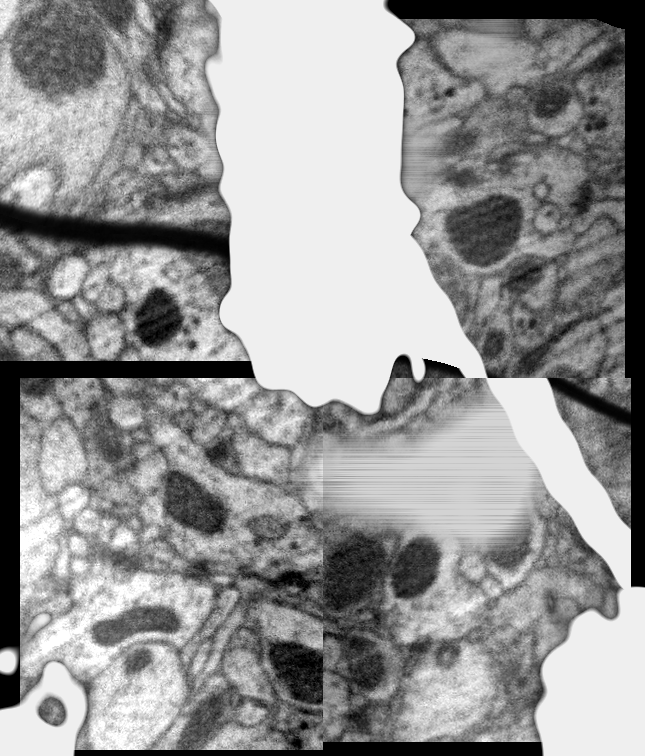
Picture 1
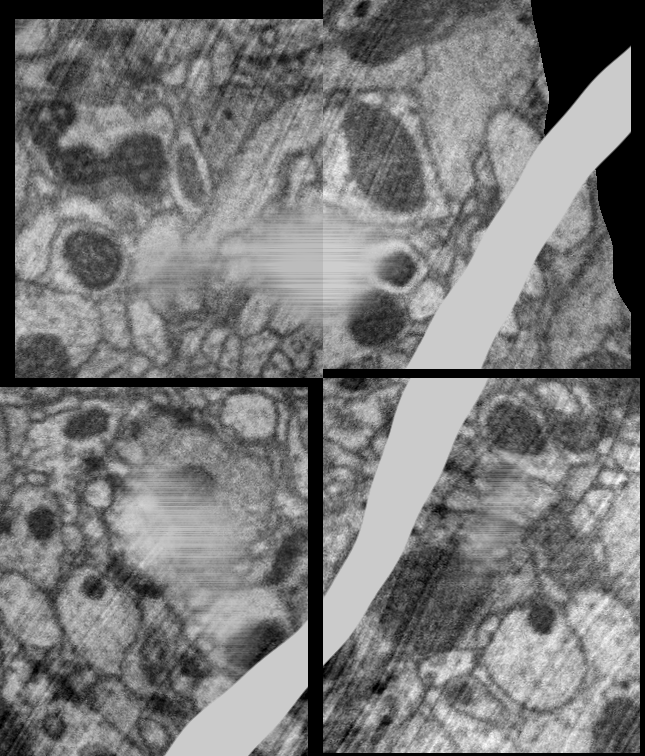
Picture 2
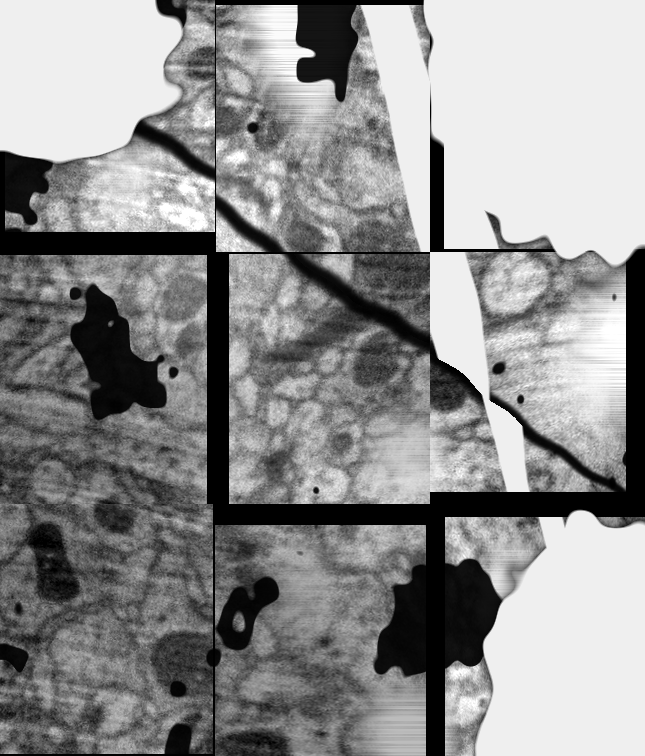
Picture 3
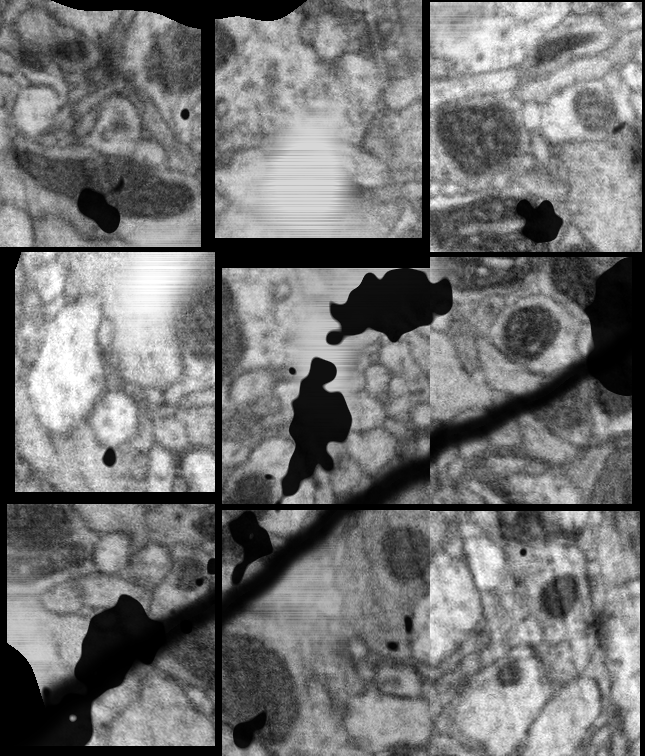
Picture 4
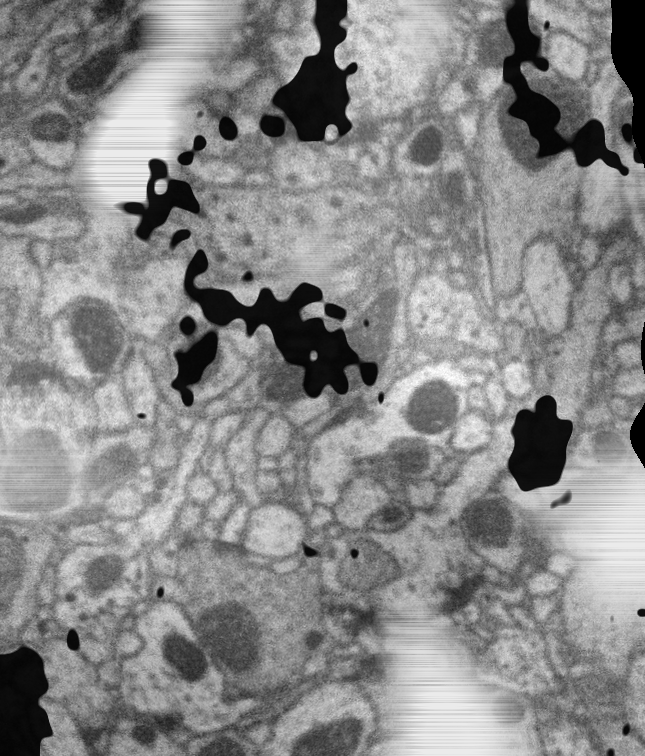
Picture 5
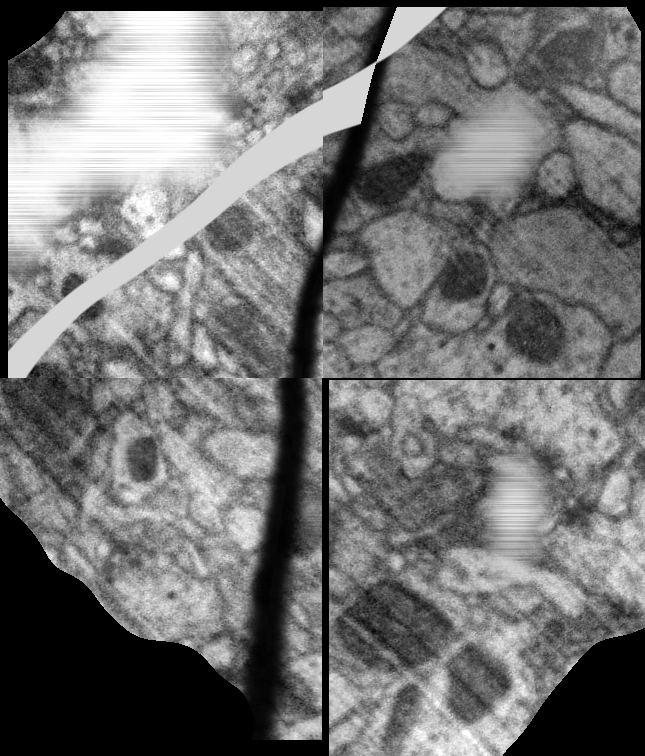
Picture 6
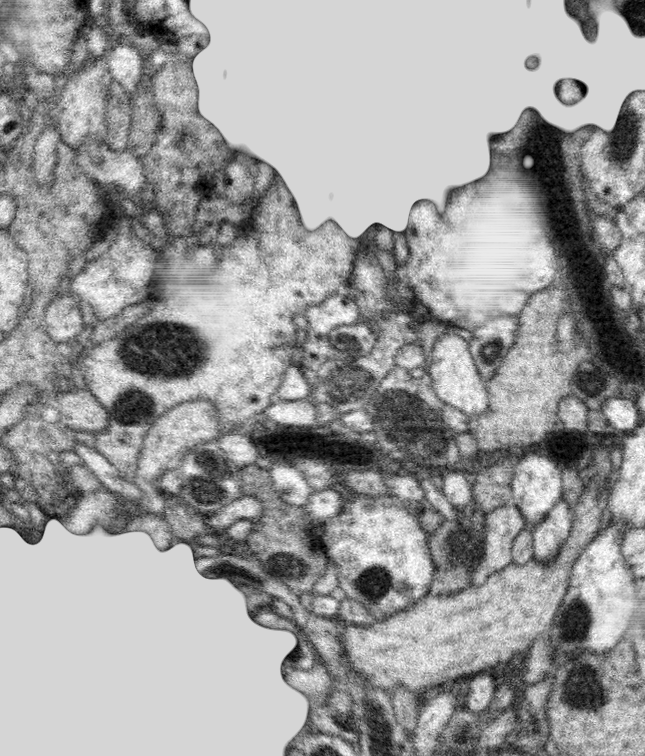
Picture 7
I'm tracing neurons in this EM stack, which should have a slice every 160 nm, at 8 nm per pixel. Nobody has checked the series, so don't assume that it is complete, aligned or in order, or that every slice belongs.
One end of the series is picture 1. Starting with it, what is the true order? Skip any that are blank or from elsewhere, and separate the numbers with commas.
1, 5, 2, 4, 6, 3, 7

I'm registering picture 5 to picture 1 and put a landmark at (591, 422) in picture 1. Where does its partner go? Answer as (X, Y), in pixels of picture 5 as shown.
(16, 564)

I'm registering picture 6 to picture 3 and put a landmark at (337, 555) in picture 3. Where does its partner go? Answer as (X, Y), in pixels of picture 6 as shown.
(425, 444)

